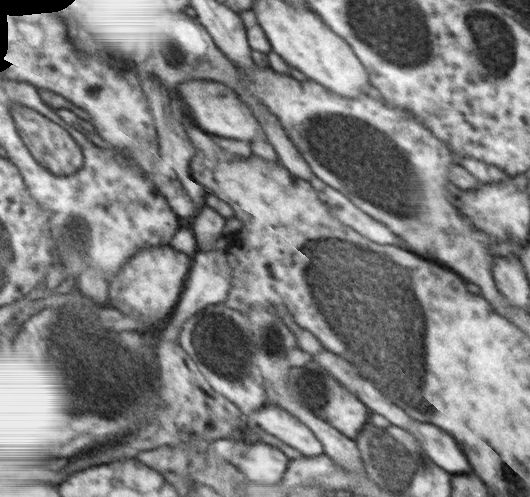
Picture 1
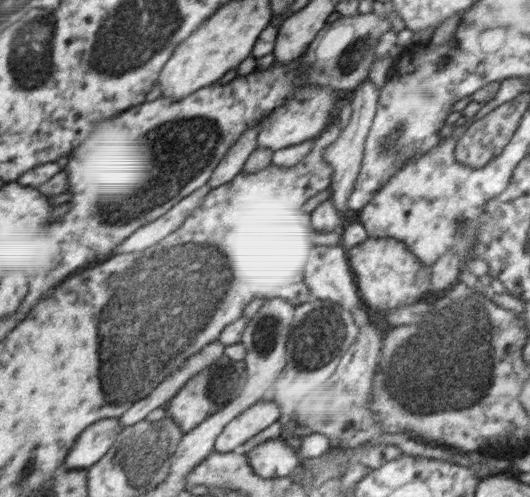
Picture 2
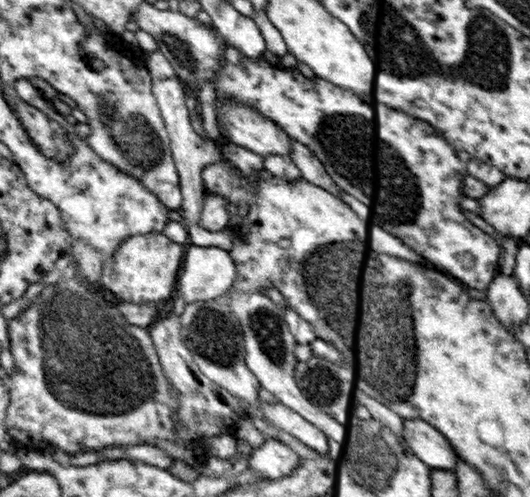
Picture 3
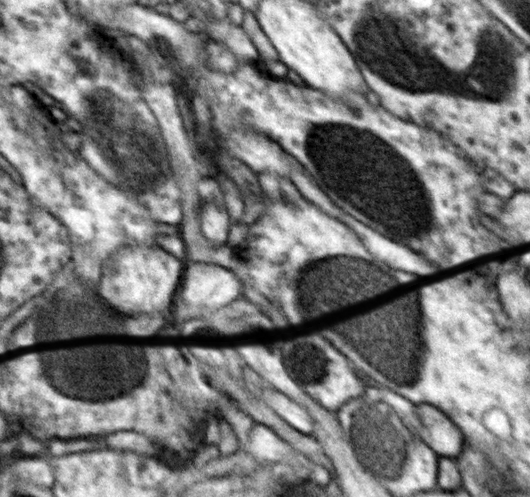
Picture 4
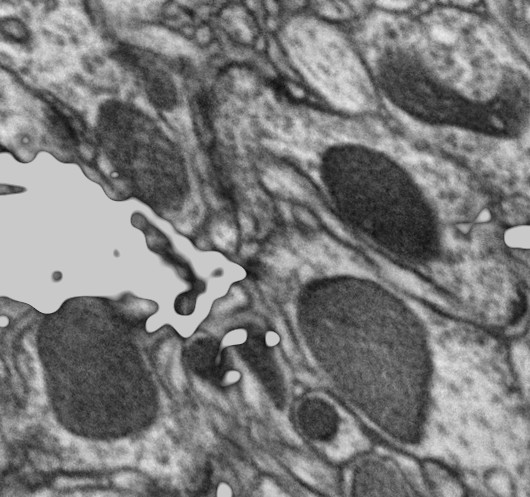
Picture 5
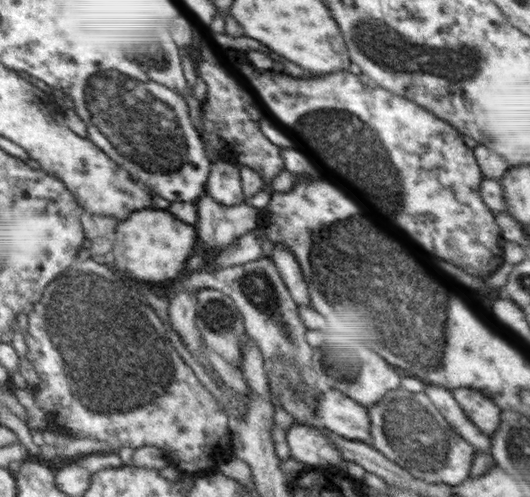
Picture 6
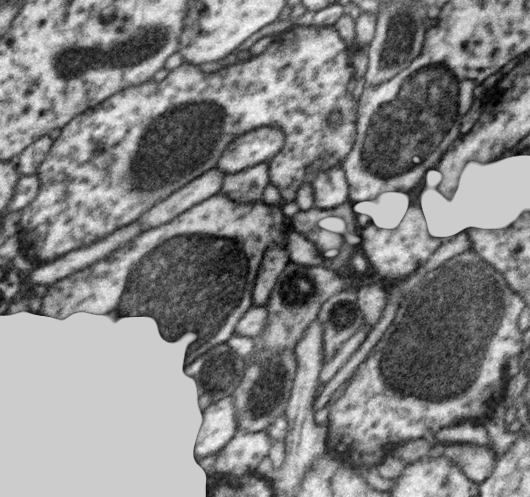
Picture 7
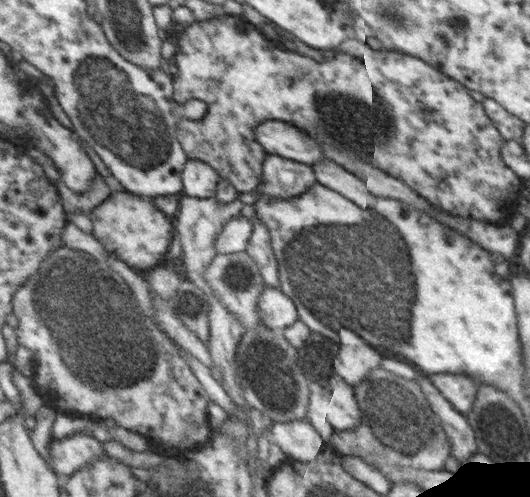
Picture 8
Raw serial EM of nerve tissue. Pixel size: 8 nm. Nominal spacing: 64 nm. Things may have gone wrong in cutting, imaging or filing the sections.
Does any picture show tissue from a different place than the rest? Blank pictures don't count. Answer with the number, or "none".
none

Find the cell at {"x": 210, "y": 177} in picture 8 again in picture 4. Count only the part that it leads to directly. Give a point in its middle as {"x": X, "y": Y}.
{"x": 217, "y": 221}

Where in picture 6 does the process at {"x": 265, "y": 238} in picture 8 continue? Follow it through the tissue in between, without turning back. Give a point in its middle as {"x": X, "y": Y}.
{"x": 285, "y": 260}

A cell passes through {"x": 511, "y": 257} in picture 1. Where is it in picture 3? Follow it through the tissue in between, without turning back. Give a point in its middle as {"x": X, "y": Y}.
{"x": 510, "y": 306}

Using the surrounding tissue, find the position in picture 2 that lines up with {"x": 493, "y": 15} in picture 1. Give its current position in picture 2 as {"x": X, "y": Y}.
{"x": 29, "y": 21}

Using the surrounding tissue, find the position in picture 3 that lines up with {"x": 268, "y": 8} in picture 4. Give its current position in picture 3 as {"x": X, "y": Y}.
{"x": 276, "y": 0}

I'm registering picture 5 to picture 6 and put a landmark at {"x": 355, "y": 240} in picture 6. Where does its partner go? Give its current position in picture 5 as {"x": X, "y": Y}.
{"x": 342, "y": 302}

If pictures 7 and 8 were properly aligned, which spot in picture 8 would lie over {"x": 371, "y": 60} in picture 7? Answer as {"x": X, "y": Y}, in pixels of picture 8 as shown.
{"x": 158, "y": 52}

